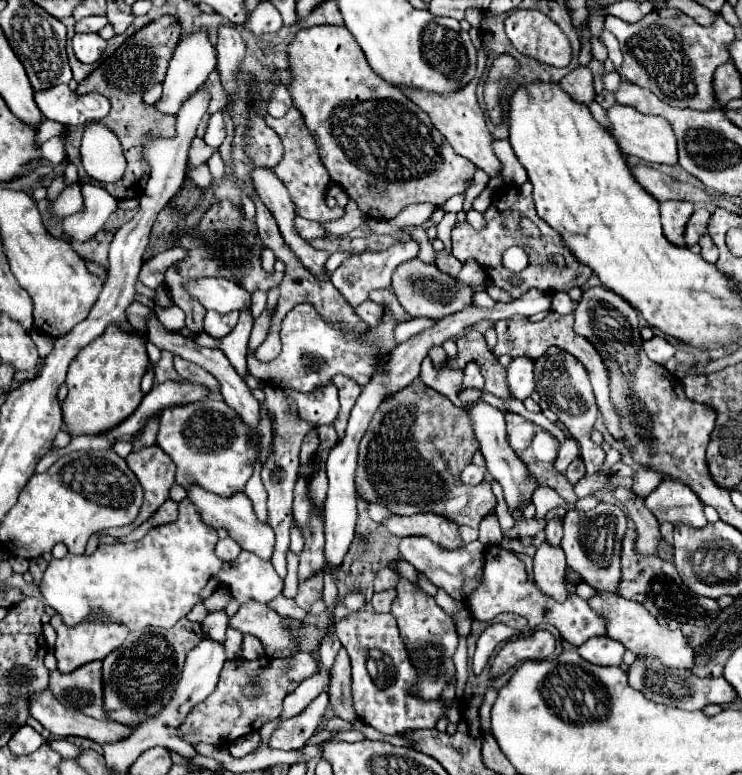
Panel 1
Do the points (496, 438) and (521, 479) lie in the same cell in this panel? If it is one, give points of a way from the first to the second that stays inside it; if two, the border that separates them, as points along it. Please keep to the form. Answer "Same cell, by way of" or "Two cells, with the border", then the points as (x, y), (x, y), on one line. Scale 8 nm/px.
Same cell, by way of (507, 454)

